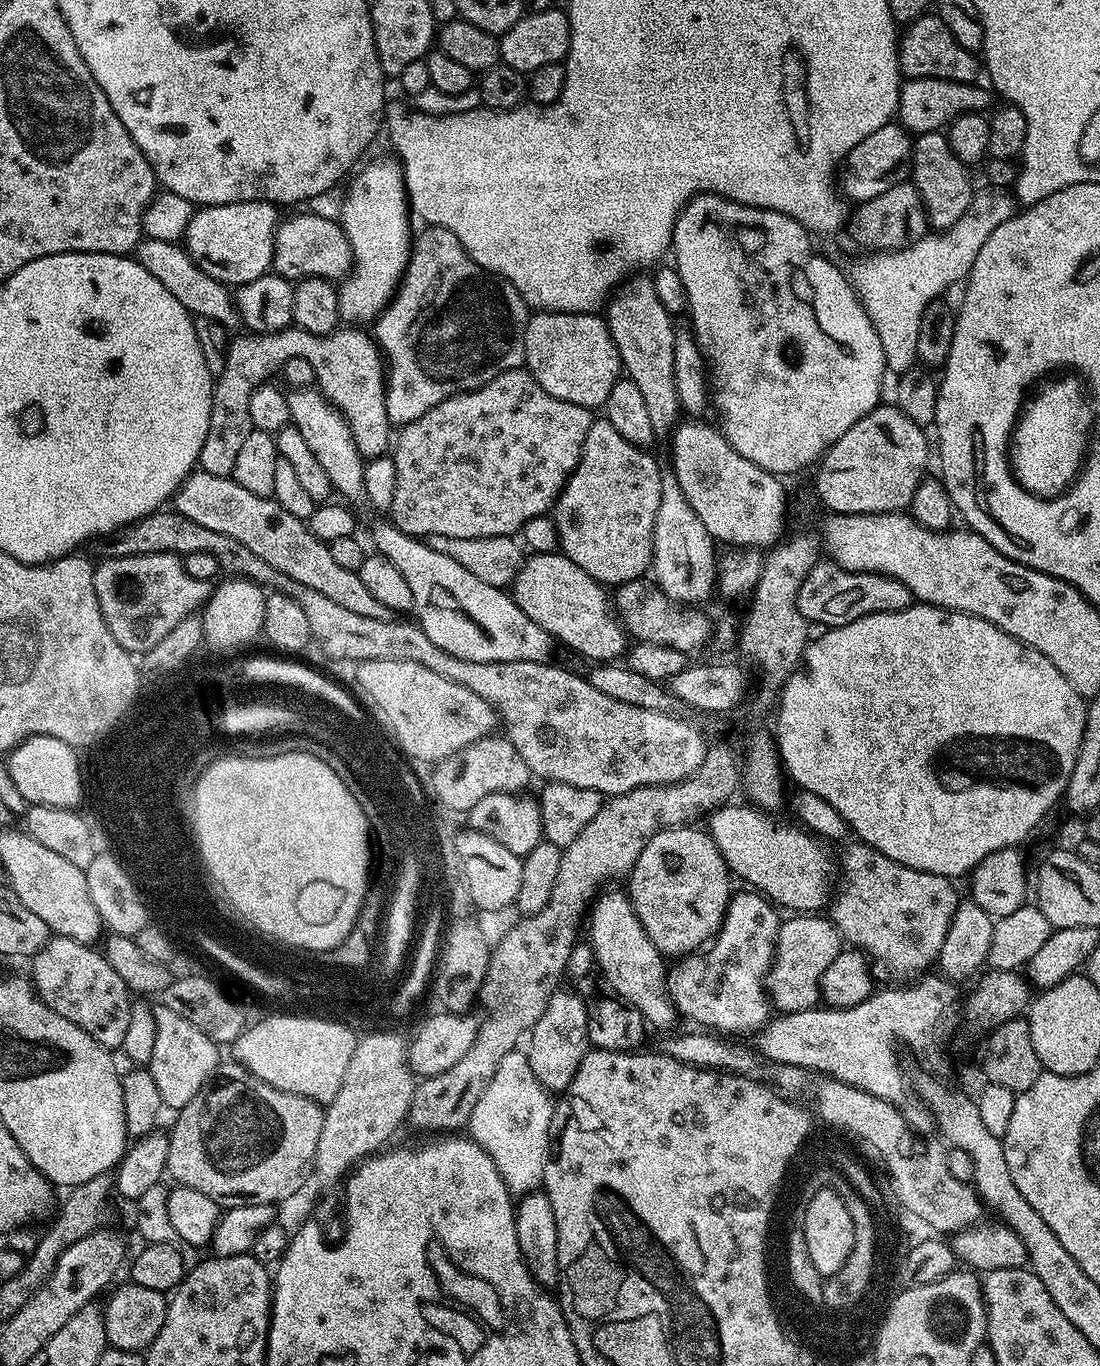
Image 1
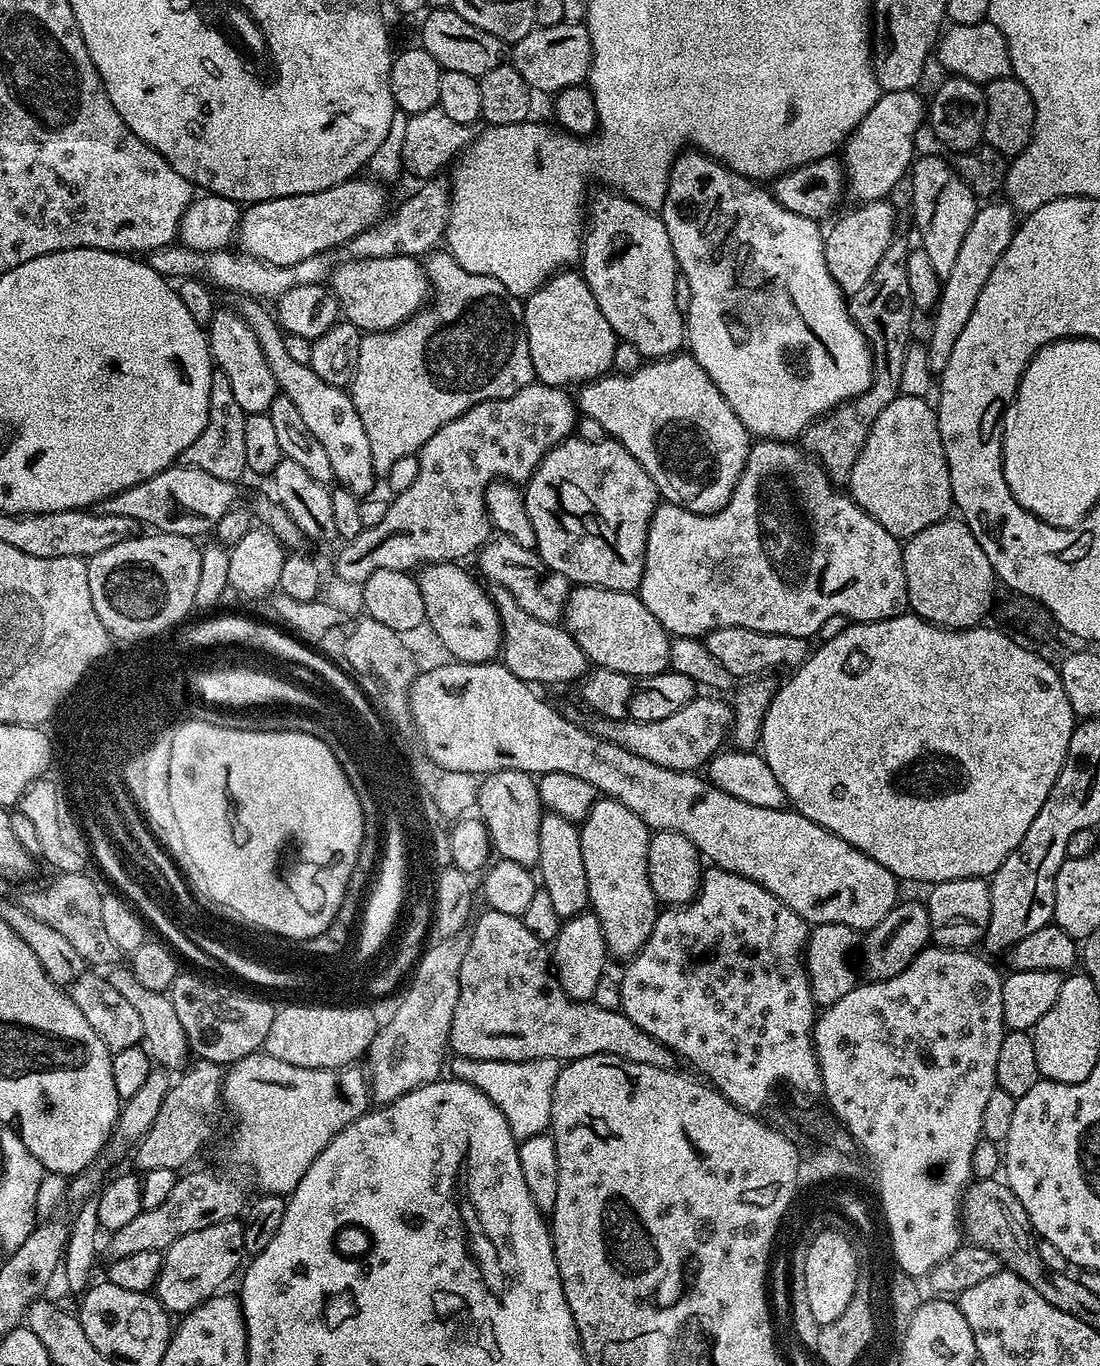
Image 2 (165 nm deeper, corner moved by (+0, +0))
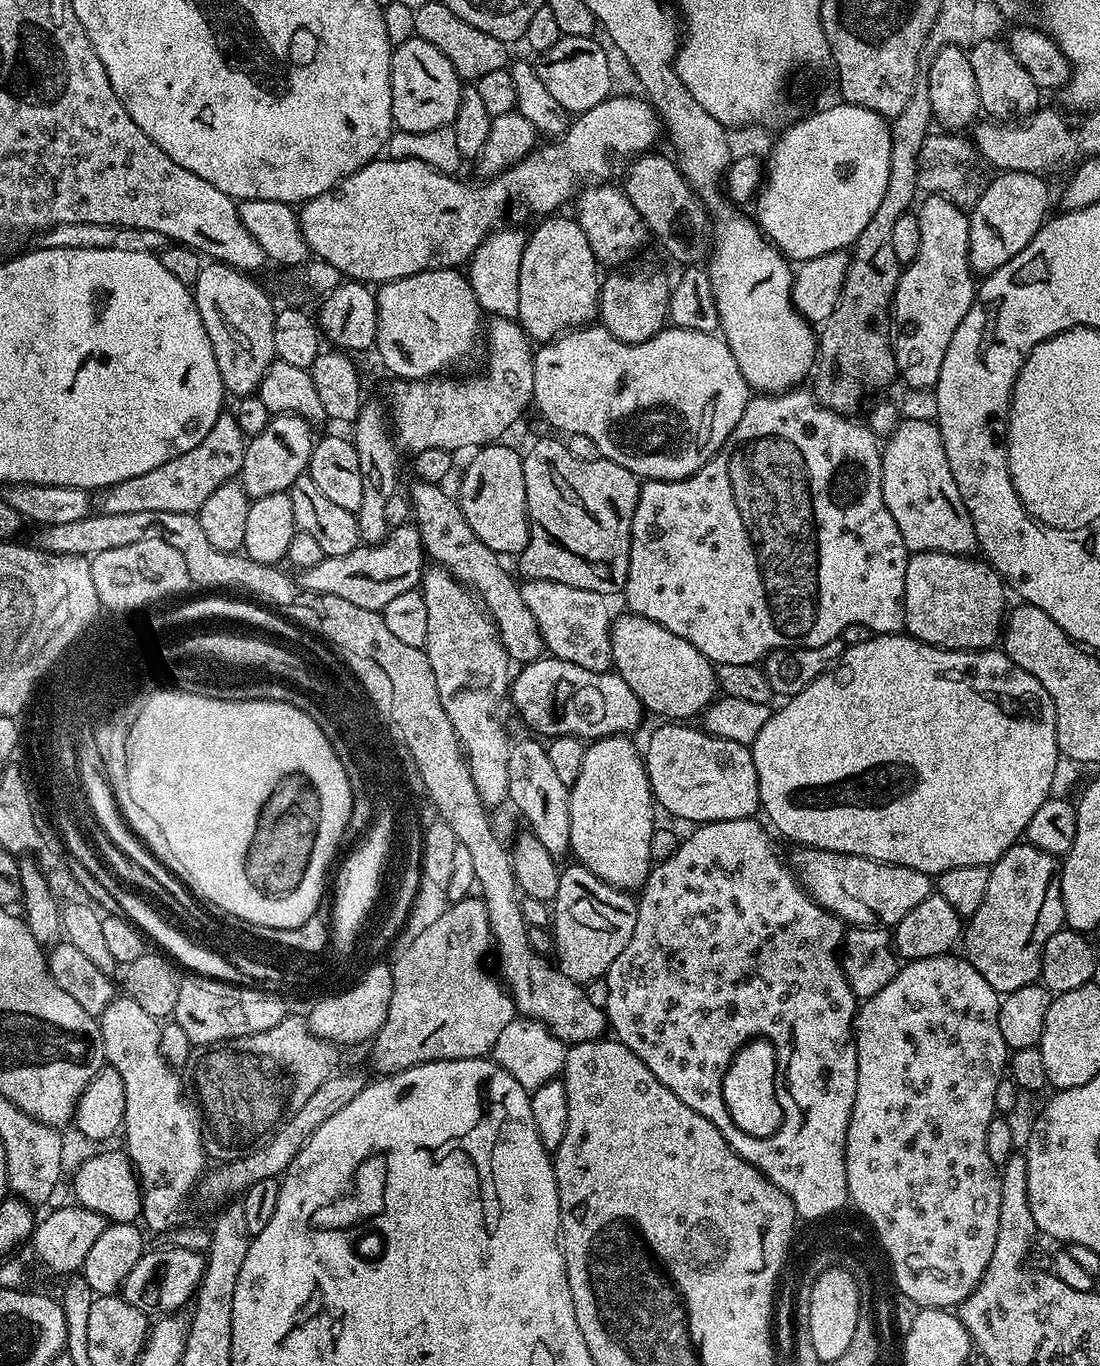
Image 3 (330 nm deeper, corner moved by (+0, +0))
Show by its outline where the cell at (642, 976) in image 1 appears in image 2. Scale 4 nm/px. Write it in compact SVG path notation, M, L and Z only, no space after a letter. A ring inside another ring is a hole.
M600 798L579 830L582 862L586 862L588 903L602 926L608 951L613 957L637 956L650 938L658 915L658 901L648 873L650 829L622 802Z

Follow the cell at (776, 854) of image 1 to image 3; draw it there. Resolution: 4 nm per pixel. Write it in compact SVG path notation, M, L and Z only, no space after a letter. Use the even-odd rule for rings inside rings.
M803 846L795 849L790 864L794 869L796 878L801 886L808 891L814 902L818 902L827 912L832 912L837 918L843 920L845 925L859 926L862 928L875 928L877 926L894 926L914 910L926 897L933 895L934 880L925 872L907 868L901 864L887 864L881 860L871 860L865 856L854 854L838 854L821 848L806 848Z

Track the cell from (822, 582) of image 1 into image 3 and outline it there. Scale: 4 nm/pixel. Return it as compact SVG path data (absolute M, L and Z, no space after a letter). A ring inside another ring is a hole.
M789 390L787 392L778 392L775 394L756 394L749 399L746 410L742 418L738 418L738 426L730 434L730 438L721 448L711 456L693 476L688 476L685 480L644 480L640 485L638 494L638 506L634 510L632 519L632 537L630 538L630 562L628 563L628 573L624 583L622 599L628 603L627 611L633 616L650 618L658 622L658 626L666 626L670 634L678 634L678 638L686 638L690 646L694 646L706 659L712 661L713 665L733 664L742 666L743 664L760 664L765 656L778 648L813 648L814 646L826 646L826 642L841 639L843 630L846 626L855 623L862 623L868 626L873 634L896 634L905 627L904 625L904 587L906 586L906 566L910 555L906 542L898 530L898 522L890 518L890 510L886 510L886 502L882 498L882 448L878 443L867 423L856 421L856 418L841 416L840 413L823 408L820 401L816 399L811 391L800 392L804 390Z

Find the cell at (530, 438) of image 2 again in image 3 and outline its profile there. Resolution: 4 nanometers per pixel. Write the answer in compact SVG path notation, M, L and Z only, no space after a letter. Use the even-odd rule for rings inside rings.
M409 522L391 529L381 544L364 544L350 550L350 554L325 556L318 566L310 566L299 573L298 584L308 592L334 594L334 598L362 606L362 610L380 612L386 602L398 598L398 594L419 589L425 567L426 553L420 545L420 535L415 523Z

